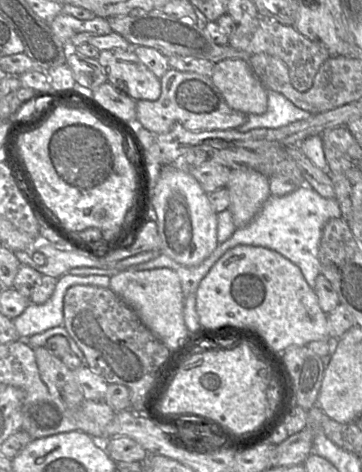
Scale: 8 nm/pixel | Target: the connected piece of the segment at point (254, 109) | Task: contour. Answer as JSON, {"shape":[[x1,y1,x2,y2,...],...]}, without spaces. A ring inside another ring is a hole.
{"shape":[[224,59,215,63,211,79,231,109,246,115,261,115,266,112,267,89,252,71,248,60]]}

